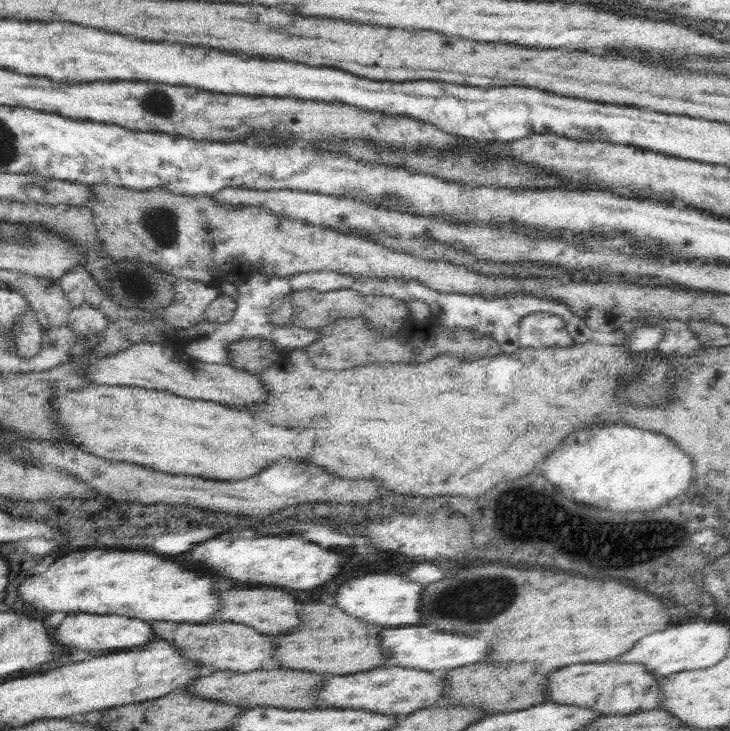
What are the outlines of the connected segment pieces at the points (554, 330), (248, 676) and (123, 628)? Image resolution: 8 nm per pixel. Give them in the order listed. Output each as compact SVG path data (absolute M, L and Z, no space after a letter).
M533 312L523 316L518 326L520 344L523 347L569 347L573 344L566 323L559 316Z
M256 669L252 672L237 673L232 671L216 671L208 676L196 678L192 684L186 686L186 690L191 696L198 699L215 701L222 704L248 707L276 707L283 709L314 709L314 690L316 684L320 682L320 676L308 674L308 672L292 672L292 670L270 670L264 672L263 669Z
M90 614L62 618L62 622L54 630L54 638L68 652L80 650L86 652L90 658L136 649L154 640L150 628L146 626L146 621L126 616L90 616Z

